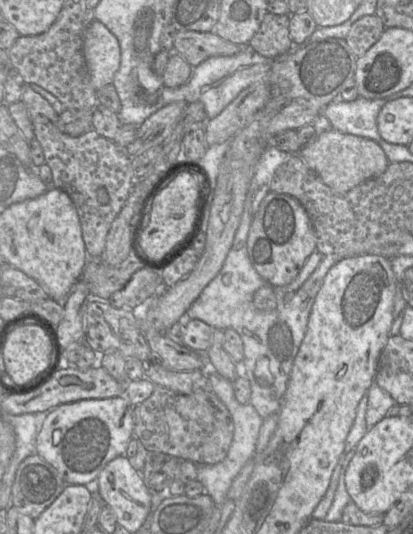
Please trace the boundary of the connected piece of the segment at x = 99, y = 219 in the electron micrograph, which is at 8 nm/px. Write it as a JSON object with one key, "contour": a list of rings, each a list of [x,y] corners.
{"contour":[[[22,84],[22,99],[31,118],[34,135],[40,143],[52,172],[52,185],[66,192],[74,203],[89,259],[98,259],[104,251],[106,237],[133,186],[131,157],[125,148],[100,136],[94,129],[73,137],[58,128],[59,115],[50,103],[29,84]]]}

